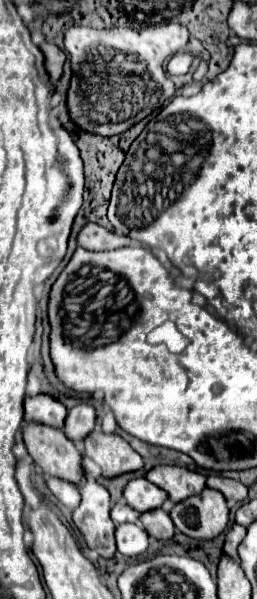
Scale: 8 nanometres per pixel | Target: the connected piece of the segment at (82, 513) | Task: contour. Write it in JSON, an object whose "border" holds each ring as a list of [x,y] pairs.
{"border":[[[86,472],[84,484],[78,486],[82,494],[80,506],[74,510],[74,524],[84,536],[88,548],[96,550],[102,558],[116,554],[114,522],[110,518],[110,494]]]}

